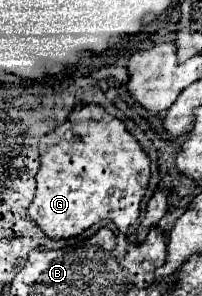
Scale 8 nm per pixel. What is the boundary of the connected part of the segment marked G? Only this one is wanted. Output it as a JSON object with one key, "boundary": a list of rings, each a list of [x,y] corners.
{"boundary":[[[81,105],[79,109],[73,109],[63,125],[41,137],[39,153],[41,167],[35,175],[35,199],[27,209],[27,217],[41,227],[49,239],[77,237],[103,219],[113,221],[117,229],[125,233],[137,221],[139,203],[149,181],[149,157],[119,119],[111,117],[97,105]]]}

